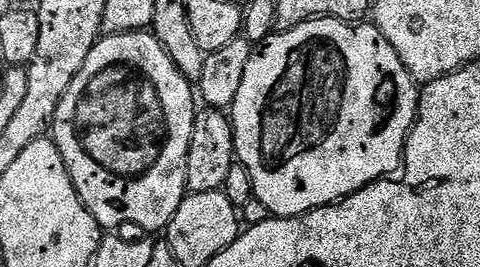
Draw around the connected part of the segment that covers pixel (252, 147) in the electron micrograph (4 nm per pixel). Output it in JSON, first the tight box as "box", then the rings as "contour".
{"box":[230,18,420,218],"contour":[[[312,18],[308,22],[298,24],[298,28],[290,28],[273,32],[259,43],[253,49],[250,56],[250,64],[246,64],[246,72],[242,75],[242,85],[238,87],[238,96],[234,100],[234,104],[230,107],[230,121],[232,123],[232,135],[234,136],[234,144],[236,145],[236,157],[239,165],[246,168],[246,172],[250,172],[250,180],[252,181],[252,192],[255,198],[262,200],[262,204],[266,204],[269,215],[278,218],[297,218],[303,214],[308,214],[312,210],[317,210],[323,206],[333,206],[336,202],[341,202],[343,198],[348,198],[354,192],[358,192],[362,188],[366,188],[371,182],[379,182],[382,178],[395,175],[401,169],[404,161],[404,145],[408,139],[408,134],[412,131],[412,125],[416,122],[416,106],[420,103],[420,90],[417,83],[413,82],[410,72],[402,64],[402,60],[398,56],[398,52],[394,52],[394,48],[390,48],[390,40],[386,40],[386,36],[382,36],[382,32],[374,24],[353,24],[350,22],[340,22],[337,18]]]}

